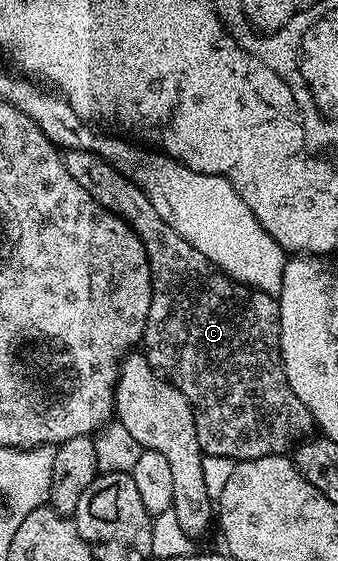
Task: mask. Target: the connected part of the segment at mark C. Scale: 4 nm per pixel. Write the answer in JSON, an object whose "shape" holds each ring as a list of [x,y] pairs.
{"shape":[[[72,149],[62,155],[62,164],[88,197],[120,216],[134,230],[140,245],[144,245],[150,266],[150,304],[140,347],[148,365],[188,397],[203,456],[215,455],[218,459],[243,463],[269,455],[286,455],[310,439],[316,431],[314,418],[312,413],[308,413],[304,401],[292,393],[292,385],[288,385],[288,377],[284,373],[277,298],[237,283],[210,263],[204,253],[192,249],[192,245],[188,245],[188,241],[184,241],[184,237],[180,237],[180,233],[176,233],[176,229],[156,213],[152,201],[148,201],[142,189],[111,163],[106,163],[104,157],[96,157],[96,153],[88,153],[84,149]]]}

